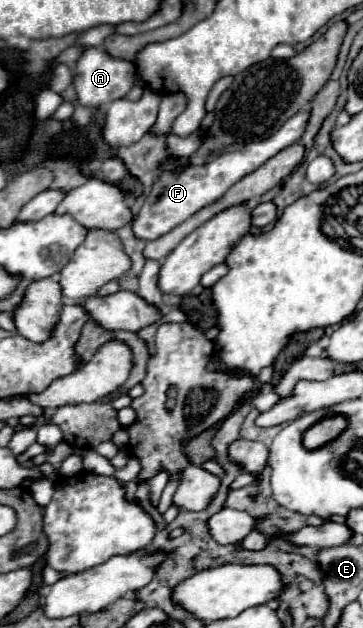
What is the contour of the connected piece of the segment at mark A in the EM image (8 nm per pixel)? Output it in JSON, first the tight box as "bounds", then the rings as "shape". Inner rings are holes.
{"bounds":[74,46,136,106],"shape":[[[90,46],[90,48],[86,48],[82,52],[82,56],[78,58],[78,64],[76,64],[74,86],[76,86],[78,102],[82,106],[102,106],[102,104],[106,104],[110,100],[122,98],[134,86],[134,76],[136,76],[134,62],[122,60],[122,58],[114,58],[104,48]]]}

